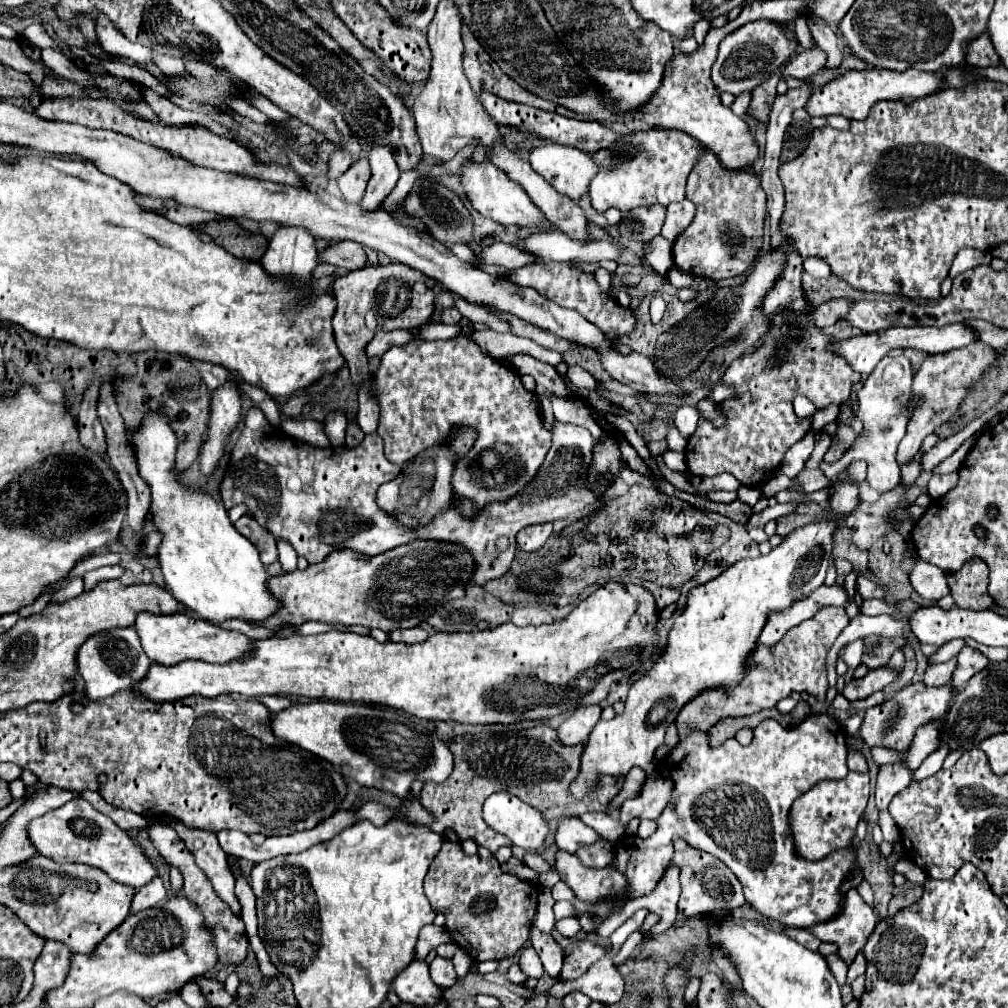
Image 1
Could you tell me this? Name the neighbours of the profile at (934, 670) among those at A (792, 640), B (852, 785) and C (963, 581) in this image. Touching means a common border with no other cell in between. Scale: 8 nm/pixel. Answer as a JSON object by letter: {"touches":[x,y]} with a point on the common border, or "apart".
{"A":"apart","B":"apart","C":"apart"}

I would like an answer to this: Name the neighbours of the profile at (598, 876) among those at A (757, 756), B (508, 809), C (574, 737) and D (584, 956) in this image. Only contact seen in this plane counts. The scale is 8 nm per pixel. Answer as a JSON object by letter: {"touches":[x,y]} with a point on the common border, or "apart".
{"A":{"touches":[598,899]},"B":"apart","C":"apart","D":"apart"}

